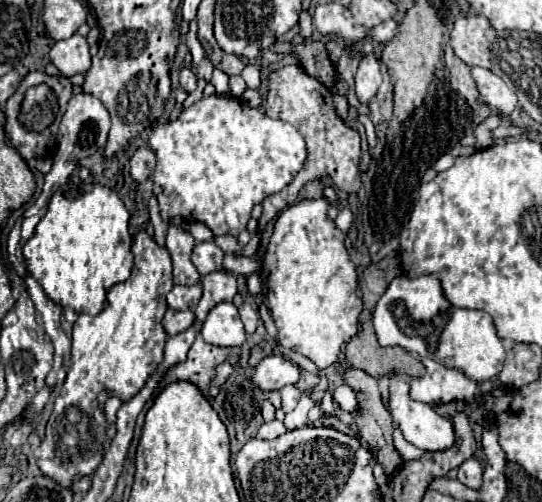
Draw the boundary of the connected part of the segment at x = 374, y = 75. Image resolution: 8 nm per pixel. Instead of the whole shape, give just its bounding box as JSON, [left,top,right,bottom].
[355,53,385,103]

